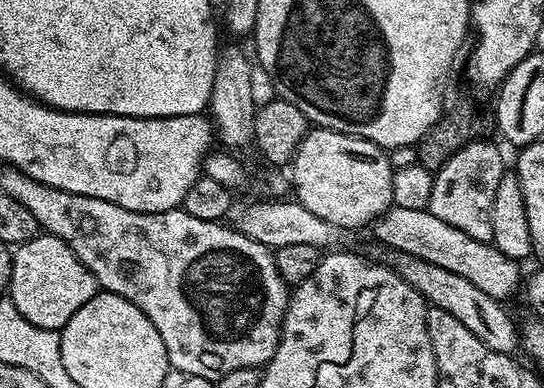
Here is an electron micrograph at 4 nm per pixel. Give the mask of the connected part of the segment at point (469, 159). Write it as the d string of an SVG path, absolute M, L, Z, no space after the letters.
M488 138L470 142L458 149L434 174L434 190L427 209L434 214L434 218L442 218L442 222L458 226L462 234L491 241L490 210L494 206L498 182L502 182L505 175L504 156L498 145L491 144Z

